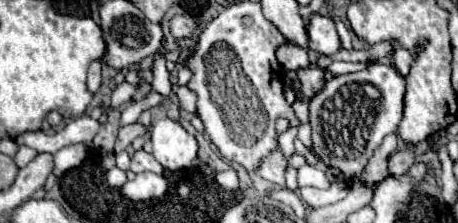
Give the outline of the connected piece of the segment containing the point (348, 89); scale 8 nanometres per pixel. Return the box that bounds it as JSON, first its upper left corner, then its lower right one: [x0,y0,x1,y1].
[310,63,406,179]

